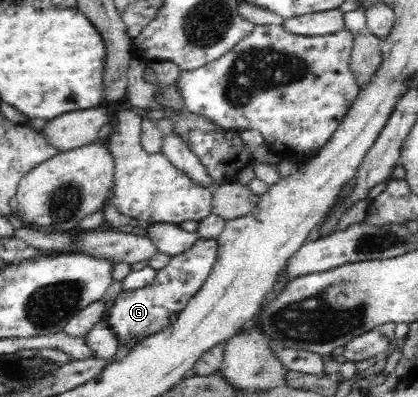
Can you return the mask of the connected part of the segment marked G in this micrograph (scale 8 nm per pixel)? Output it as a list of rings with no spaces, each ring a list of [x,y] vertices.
[[[200,239],[186,251],[171,257],[169,263],[158,270],[150,285],[134,291],[122,290],[106,316],[107,326],[118,339],[118,345],[124,345],[126,341],[134,341],[138,344],[146,339],[146,336],[162,331],[162,328],[169,323],[170,315],[182,311],[186,303],[200,291],[214,267],[217,249],[218,241]]]

